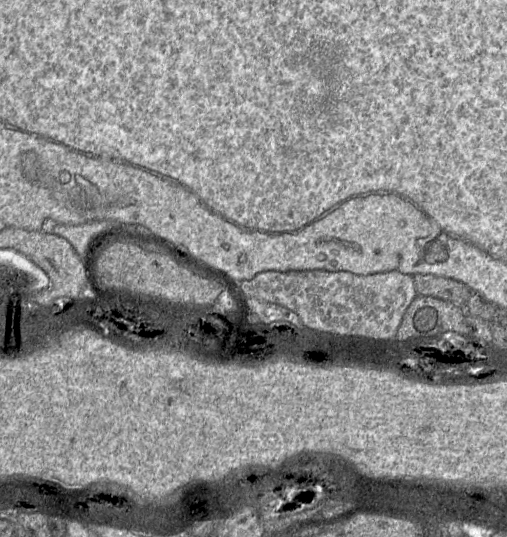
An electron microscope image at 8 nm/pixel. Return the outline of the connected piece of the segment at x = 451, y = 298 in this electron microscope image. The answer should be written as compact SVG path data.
M432 274L413 275L418 295L431 296L465 308L472 290L464 283Z

